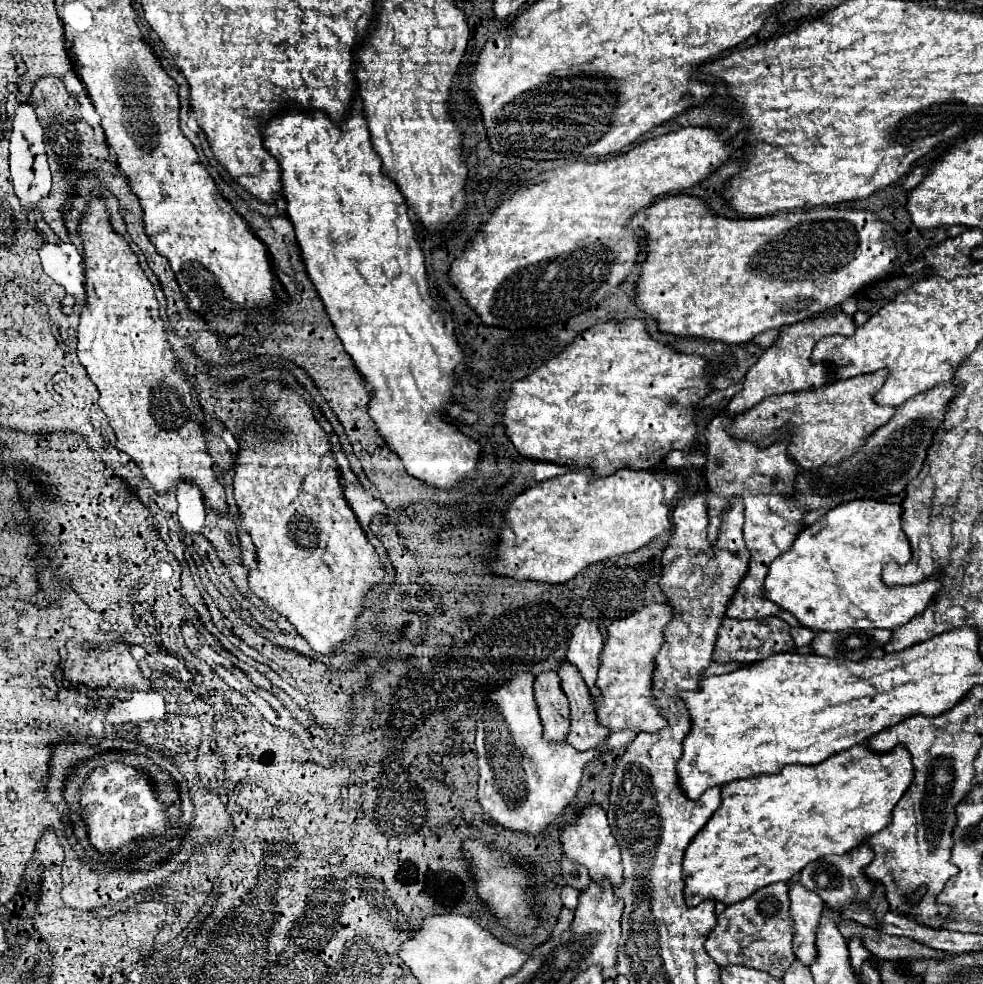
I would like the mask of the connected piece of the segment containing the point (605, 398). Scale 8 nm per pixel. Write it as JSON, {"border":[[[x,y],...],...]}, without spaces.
{"border":[[[610,320],[584,330],[558,356],[550,358],[530,376],[516,380],[502,410],[502,424],[506,436],[524,458],[592,468],[598,478],[604,478],[626,466],[632,470],[654,468],[672,450],[692,450],[696,446],[694,404],[708,392],[710,386],[700,356],[676,354],[652,340],[644,320]]]}

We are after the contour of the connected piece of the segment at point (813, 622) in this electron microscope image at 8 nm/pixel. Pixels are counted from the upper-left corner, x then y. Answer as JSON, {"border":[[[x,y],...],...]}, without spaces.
{"border":[[[856,500],[828,510],[820,524],[804,528],[792,548],[780,554],[764,580],[764,598],[796,616],[796,620],[814,632],[840,630],[894,630],[916,614],[924,612],[940,590],[940,580],[920,582],[916,586],[888,588],[882,582],[882,566],[888,562],[908,562],[910,545],[902,532],[902,506]]]}

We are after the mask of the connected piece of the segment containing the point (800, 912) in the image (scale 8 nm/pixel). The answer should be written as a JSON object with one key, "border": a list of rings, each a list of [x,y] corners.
{"border":[[[800,882],[790,884],[790,918],[794,922],[794,954],[800,962],[810,966],[816,958],[816,926],[824,908],[822,898],[812,890],[804,890]]]}

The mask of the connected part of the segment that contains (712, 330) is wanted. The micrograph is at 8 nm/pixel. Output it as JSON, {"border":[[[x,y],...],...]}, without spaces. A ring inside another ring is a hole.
{"border":[[[668,196],[658,200],[656,204],[640,210],[632,222],[630,228],[636,230],[640,228],[644,232],[644,240],[646,240],[646,260],[642,262],[642,272],[636,280],[636,296],[632,298],[632,302],[646,312],[648,316],[652,316],[658,322],[658,330],[662,334],[674,334],[674,336],[688,336],[688,338],[704,338],[704,340],[712,340],[712,342],[724,342],[724,344],[744,344],[754,340],[756,334],[770,330],[770,328],[782,328],[786,324],[794,324],[800,322],[816,312],[824,312],[828,308],[838,306],[840,302],[844,302],[848,296],[856,294],[864,284],[874,282],[874,280],[882,280],[894,274],[894,270],[898,268],[898,252],[902,248],[906,248],[906,238],[904,234],[894,232],[888,224],[882,224],[876,220],[876,216],[872,212],[864,212],[864,210],[836,210],[836,208],[812,208],[812,210],[794,210],[794,212],[778,212],[774,216],[762,216],[762,218],[722,218],[722,216],[714,216],[706,204],[696,198],[696,196]],[[812,298],[812,304],[802,310],[802,312],[782,312],[780,306],[792,306],[798,300],[806,300]]]}

